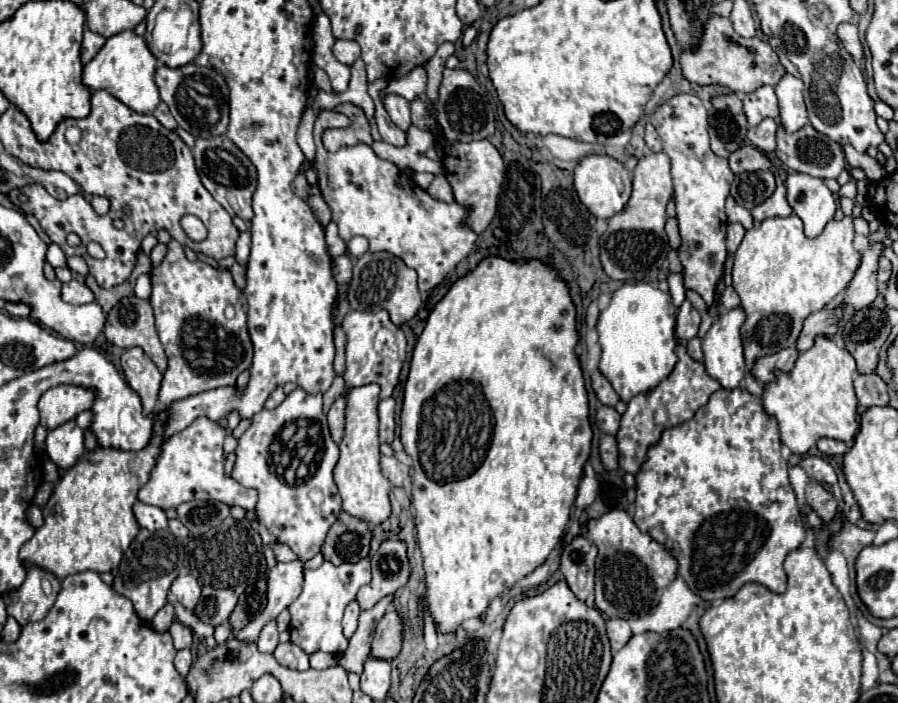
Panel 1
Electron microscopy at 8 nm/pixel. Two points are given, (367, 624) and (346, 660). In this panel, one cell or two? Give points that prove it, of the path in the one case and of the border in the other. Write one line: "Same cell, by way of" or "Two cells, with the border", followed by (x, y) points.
Same cell, by way of (357, 643)

